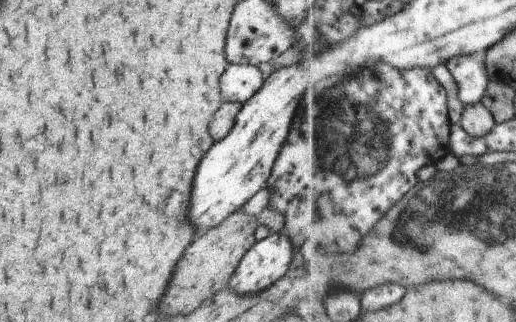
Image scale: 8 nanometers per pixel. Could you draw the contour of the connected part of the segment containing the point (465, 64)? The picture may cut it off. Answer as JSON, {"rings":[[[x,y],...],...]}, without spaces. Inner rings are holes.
{"rings":[[[463,55],[448,62],[449,70],[459,82],[461,100],[466,105],[479,104],[487,96],[492,76],[482,56]]]}

